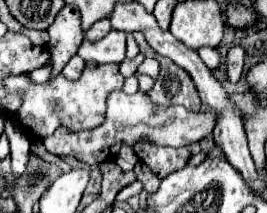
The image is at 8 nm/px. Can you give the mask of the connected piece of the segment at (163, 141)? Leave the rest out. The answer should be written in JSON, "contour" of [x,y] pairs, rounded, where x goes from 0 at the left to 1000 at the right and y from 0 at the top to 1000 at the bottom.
{"contour":[[[434,427],[404,455],[404,521],[397,568],[345,606],[345,615],[292,615],[262,624],[247,606],[210,606],[210,624],[165,653],[172,709],[202,728],[270,728],[292,756],[330,775],[367,775],[397,746],[442,728],[457,681],[509,681],[509,671],[562,671],[562,681],[622,681],[622,690],[697,690],[734,671],[794,624],[809,549],[787,521],[704,521],[697,502],[644,493],[644,502],[592,502],[562,474],[539,427],[509,427],[509,446],[472,446],[464,427]]]}

